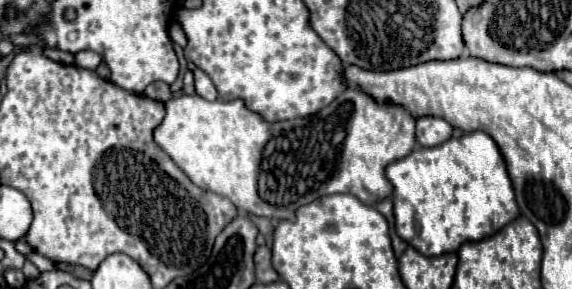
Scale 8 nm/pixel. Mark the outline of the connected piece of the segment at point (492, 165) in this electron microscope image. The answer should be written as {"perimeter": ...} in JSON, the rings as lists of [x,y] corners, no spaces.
{"perimeter":[[[486,132],[464,134],[458,140],[450,138],[434,148],[418,148],[406,158],[392,162],[390,168],[386,168],[386,178],[390,178],[394,186],[392,202],[398,236],[426,256],[456,252],[464,242],[476,242],[494,236],[508,222],[514,222],[520,216],[506,162],[498,150],[498,144]]]}

